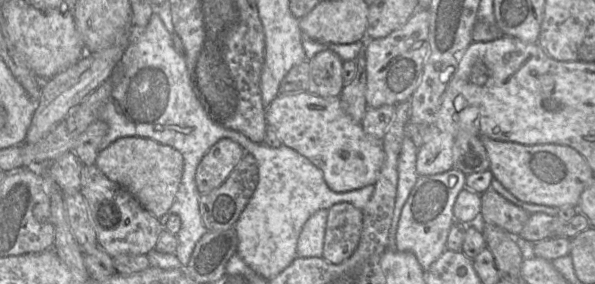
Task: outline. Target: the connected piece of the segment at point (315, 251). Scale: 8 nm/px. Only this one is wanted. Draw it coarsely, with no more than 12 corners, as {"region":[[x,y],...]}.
{"region":[[328,210],[305,222],[298,257],[322,257]]}

